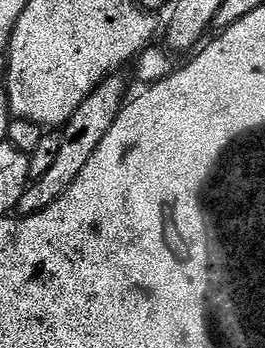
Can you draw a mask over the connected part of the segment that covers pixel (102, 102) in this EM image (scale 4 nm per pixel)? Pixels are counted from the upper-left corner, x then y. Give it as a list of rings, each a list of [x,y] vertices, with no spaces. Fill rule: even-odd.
[[[112,75],[102,81],[88,95],[85,103],[81,103],[81,107],[77,107],[77,111],[67,120],[67,124],[62,126],[63,142],[61,152],[57,154],[57,163],[53,163],[53,167],[49,167],[49,171],[45,171],[45,175],[34,178],[28,184],[25,195],[21,195],[19,200],[18,212],[20,214],[40,213],[45,211],[45,207],[49,207],[49,203],[61,199],[61,195],[70,187],[73,179],[77,179],[77,175],[81,175],[85,163],[89,163],[89,159],[93,159],[93,151],[97,151],[101,139],[105,139],[105,135],[109,135],[109,127],[113,127],[120,109],[125,104],[125,98],[128,96],[121,78],[122,76]]]

